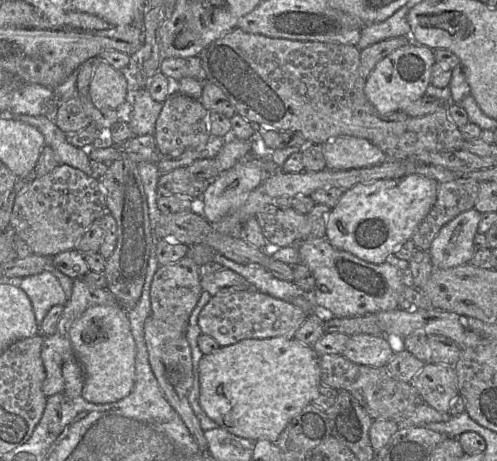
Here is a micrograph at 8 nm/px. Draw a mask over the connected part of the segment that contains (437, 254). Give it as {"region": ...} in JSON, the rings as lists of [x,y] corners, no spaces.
{"region":[[[472,208],[439,230],[428,249],[434,269],[448,269],[470,261],[475,253],[473,240],[480,218],[481,213]]]}

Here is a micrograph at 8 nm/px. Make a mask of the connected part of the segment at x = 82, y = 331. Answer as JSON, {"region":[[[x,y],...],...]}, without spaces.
{"region":[[[95,305],[86,309],[72,324],[70,340],[83,372],[81,396],[88,402],[104,404],[127,396],[135,380],[136,344],[127,310],[120,305]]]}

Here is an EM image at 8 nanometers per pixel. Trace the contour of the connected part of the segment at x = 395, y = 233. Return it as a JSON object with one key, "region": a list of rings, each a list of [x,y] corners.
{"region":[[[419,174],[358,183],[346,189],[338,203],[331,208],[325,237],[340,250],[374,264],[382,264],[388,255],[411,240],[436,201],[437,187],[436,180]]]}

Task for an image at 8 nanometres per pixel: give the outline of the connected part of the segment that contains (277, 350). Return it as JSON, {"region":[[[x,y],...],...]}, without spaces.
{"region":[[[294,338],[244,339],[219,347],[199,362],[199,404],[230,433],[275,443],[292,418],[312,402],[321,383],[319,355]]]}

